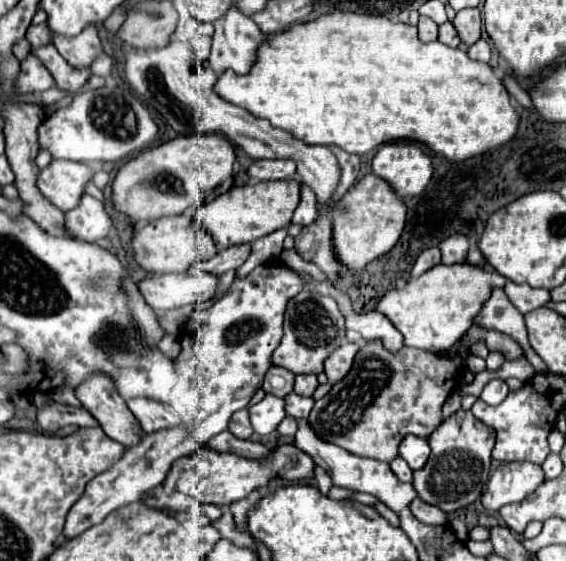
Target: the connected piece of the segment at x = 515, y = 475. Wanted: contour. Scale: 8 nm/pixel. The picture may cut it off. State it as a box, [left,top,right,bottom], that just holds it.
[480,461,544,511]

